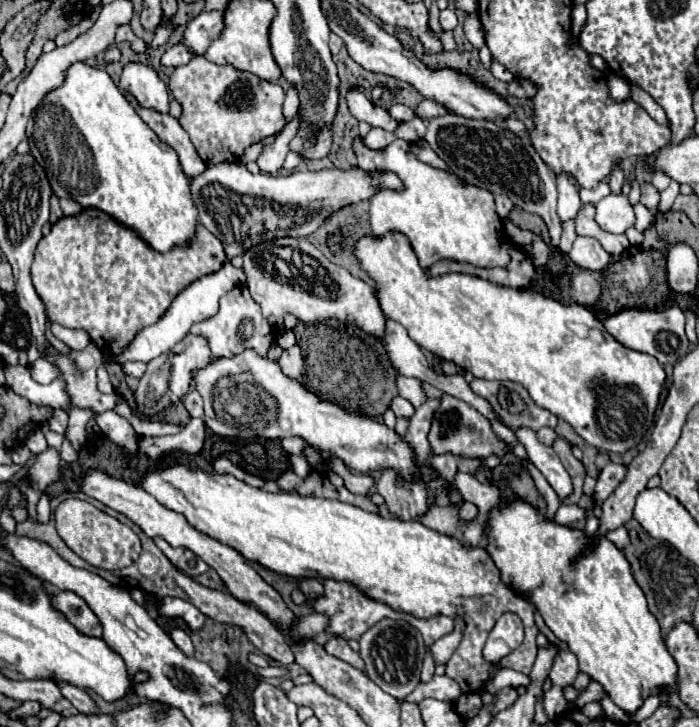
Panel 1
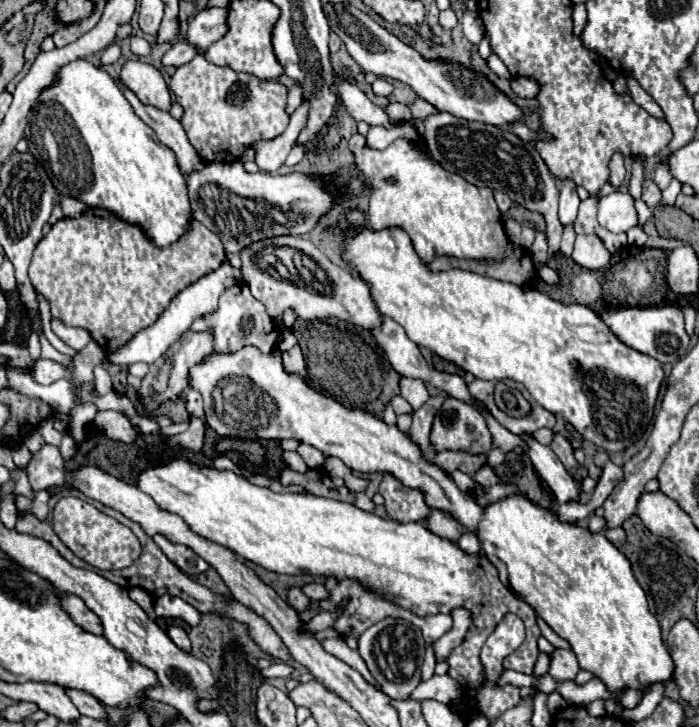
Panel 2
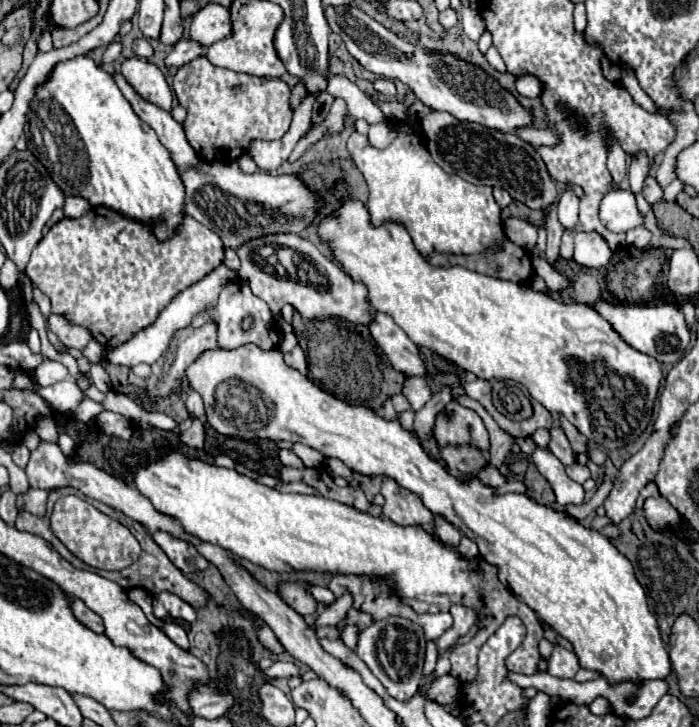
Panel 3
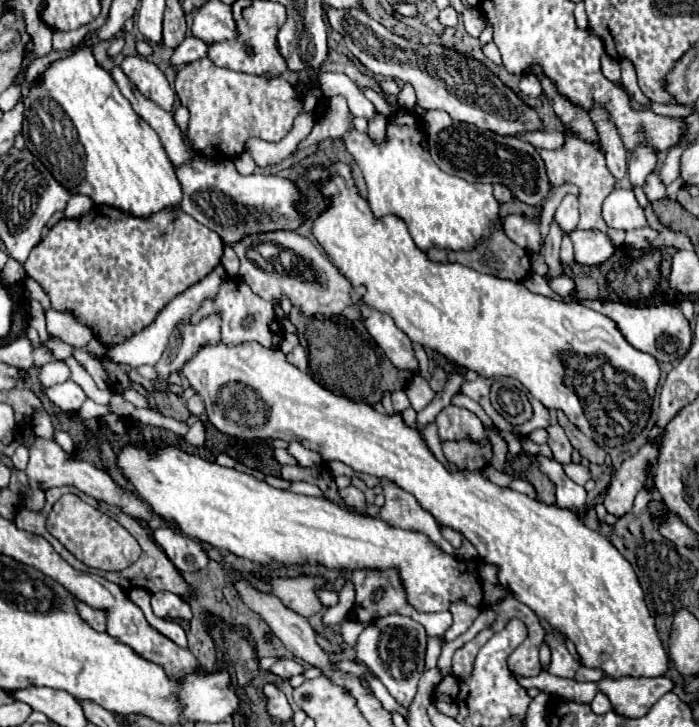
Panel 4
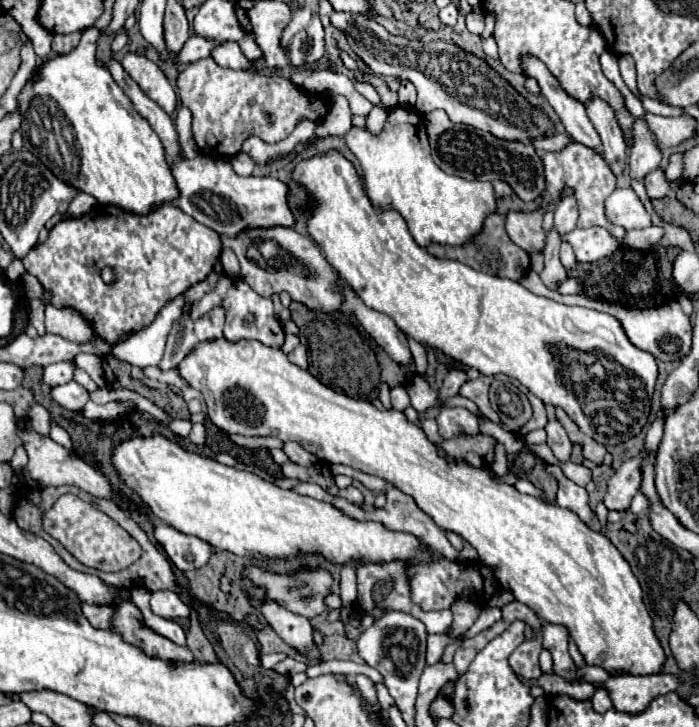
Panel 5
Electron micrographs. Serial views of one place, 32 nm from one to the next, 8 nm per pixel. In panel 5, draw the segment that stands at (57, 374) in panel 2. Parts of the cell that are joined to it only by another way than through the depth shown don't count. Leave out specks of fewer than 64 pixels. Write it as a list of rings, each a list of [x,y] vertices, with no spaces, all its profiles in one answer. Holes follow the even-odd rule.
[[[66,360],[60,364],[50,364],[44,368],[44,382],[50,386],[68,384],[74,378],[74,370],[76,370],[76,364],[72,360]]]

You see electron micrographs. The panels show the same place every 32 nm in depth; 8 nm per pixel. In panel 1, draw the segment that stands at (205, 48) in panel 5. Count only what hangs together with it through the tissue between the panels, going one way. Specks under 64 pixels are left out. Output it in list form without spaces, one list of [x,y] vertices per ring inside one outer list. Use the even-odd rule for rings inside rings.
[[[180,42],[180,44],[174,44],[166,50],[166,54],[162,56],[162,64],[170,66],[170,68],[176,68],[176,66],[188,64],[192,58],[194,58],[192,50]]]

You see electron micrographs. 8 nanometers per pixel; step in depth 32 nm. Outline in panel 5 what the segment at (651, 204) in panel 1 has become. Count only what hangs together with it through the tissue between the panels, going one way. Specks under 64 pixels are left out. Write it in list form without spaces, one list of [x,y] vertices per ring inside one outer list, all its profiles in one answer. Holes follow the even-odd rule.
[[[656,168],[656,170],[648,172],[646,178],[644,178],[644,182],[646,182],[648,198],[664,198],[664,196],[668,196],[670,186],[672,186],[672,182],[666,178],[666,174],[664,174],[662,168]]]

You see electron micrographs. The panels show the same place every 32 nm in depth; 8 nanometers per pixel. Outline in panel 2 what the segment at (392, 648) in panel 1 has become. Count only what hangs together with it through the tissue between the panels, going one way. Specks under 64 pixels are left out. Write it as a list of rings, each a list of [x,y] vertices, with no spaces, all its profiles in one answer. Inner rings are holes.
[[[392,618],[392,622],[374,624],[358,638],[358,654],[368,664],[368,670],[378,680],[382,690],[396,700],[408,700],[420,684],[420,664],[424,662],[424,648],[426,642],[420,628],[396,618]]]

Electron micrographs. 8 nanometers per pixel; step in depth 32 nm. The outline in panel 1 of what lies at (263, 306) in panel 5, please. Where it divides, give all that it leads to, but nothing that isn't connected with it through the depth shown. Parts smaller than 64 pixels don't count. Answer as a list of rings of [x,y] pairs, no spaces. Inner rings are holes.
[[[236,286],[232,290],[228,290],[222,298],[220,298],[220,310],[216,316],[196,322],[190,330],[192,334],[202,334],[208,338],[210,348],[212,348],[212,356],[220,358],[220,356],[234,356],[246,348],[254,348],[260,356],[266,356],[272,342],[276,340],[276,332],[274,328],[268,324],[268,320],[264,320],[264,314],[260,312],[260,304],[256,304],[248,292],[248,286]]]

